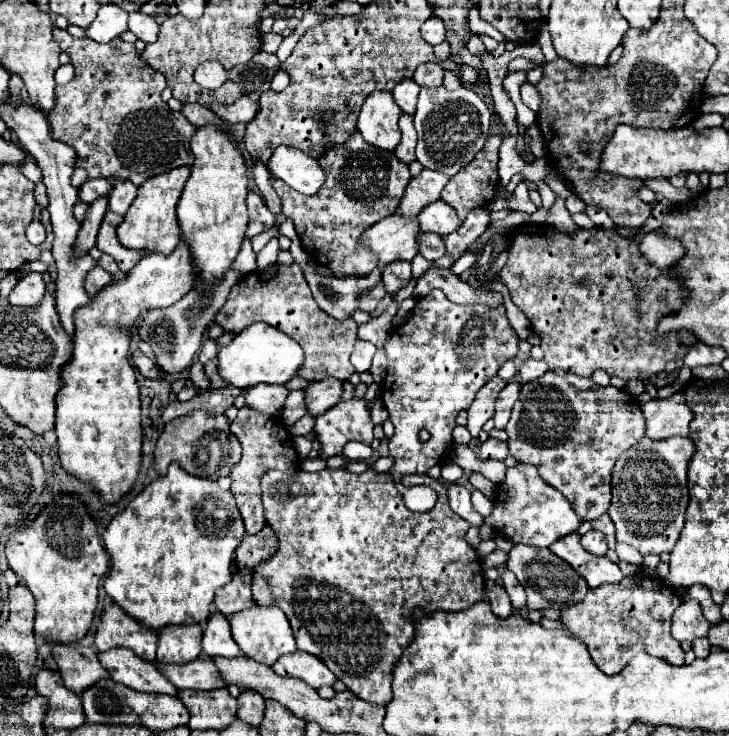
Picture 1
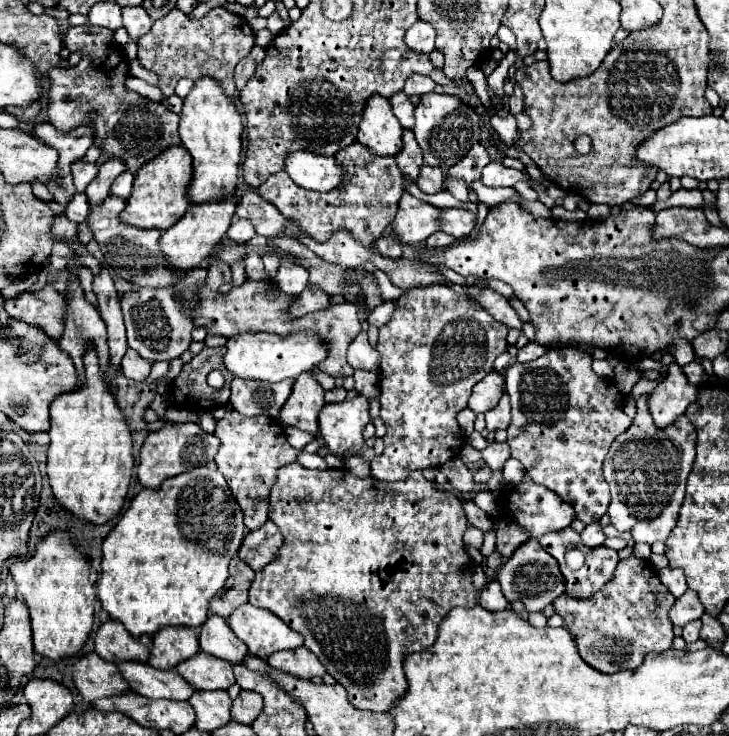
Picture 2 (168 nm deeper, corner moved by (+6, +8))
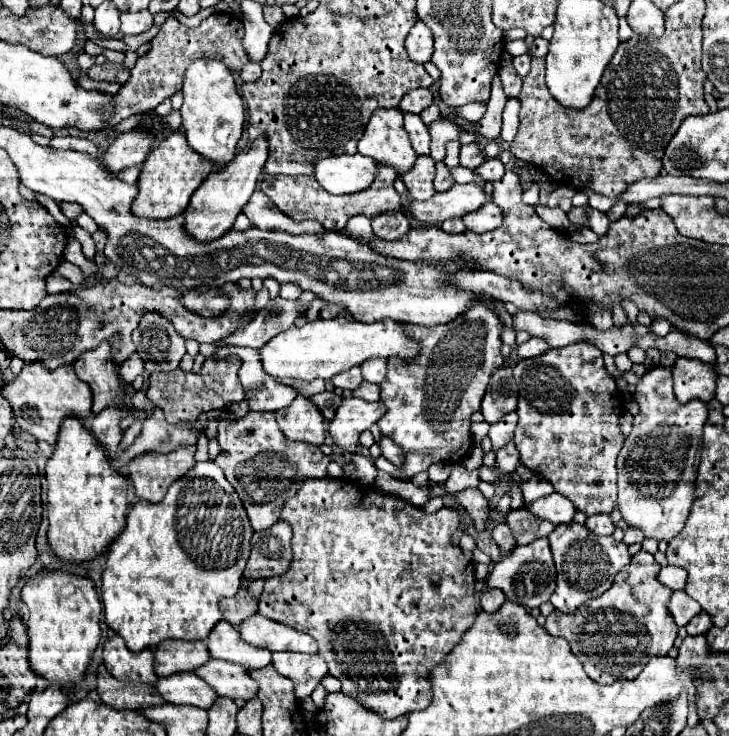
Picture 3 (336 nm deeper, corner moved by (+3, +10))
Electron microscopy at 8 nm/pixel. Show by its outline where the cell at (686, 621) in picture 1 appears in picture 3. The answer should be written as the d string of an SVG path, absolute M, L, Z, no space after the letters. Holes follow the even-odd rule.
M673 592L669 602L669 612L677 626L687 626L689 620L701 612L701 606L685 592Z

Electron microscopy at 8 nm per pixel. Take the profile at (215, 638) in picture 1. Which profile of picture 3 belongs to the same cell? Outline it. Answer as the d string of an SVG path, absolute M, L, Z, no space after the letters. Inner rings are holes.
M225 620L217 622L205 640L211 658L221 658L227 662L241 664L247 670L265 668L271 662L271 652L255 648L241 640L239 632Z

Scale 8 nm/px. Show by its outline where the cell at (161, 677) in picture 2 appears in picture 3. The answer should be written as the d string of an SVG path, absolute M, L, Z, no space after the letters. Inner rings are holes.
M179 672L167 678L157 678L155 690L167 702L191 704L199 708L209 708L219 698L217 692L213 692L213 688L209 688L209 684L205 684L193 672Z

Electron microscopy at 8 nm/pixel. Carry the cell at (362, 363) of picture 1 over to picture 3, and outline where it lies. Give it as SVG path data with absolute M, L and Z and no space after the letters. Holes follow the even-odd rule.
M369 358L361 364L363 378L373 384L381 384L385 380L385 360L383 358Z

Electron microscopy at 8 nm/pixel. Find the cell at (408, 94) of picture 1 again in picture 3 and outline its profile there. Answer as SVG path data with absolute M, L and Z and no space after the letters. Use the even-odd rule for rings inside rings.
M405 112L405 130L411 136L411 144L417 154L429 154L429 132L427 126L423 124L419 114Z

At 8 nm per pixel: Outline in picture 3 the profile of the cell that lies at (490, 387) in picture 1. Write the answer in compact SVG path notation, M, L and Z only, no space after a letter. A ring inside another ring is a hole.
M501 366L497 372L493 372L489 388L481 400L481 412L483 418L493 424L497 422L505 412L515 410L517 406L517 384L511 376L509 366Z

